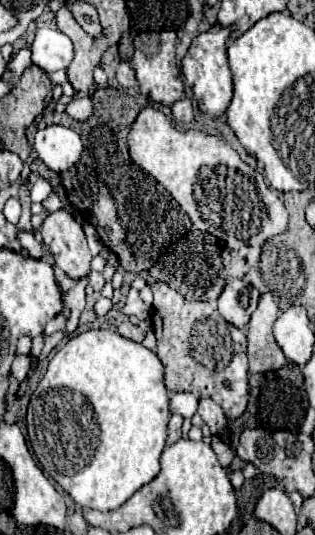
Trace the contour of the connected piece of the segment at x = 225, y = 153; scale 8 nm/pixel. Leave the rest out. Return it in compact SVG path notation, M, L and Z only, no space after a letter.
M144 106L130 126L128 150L132 162L172 194L196 228L224 240L232 250L242 244L262 246L288 226L288 212L278 194L218 136L200 130L178 132L162 110Z

